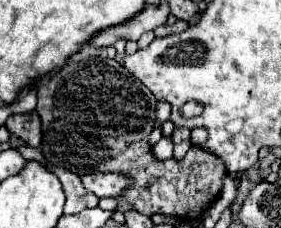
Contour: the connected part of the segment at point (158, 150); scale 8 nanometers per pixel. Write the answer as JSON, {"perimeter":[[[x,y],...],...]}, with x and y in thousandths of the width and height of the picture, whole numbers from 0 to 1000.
{"perimeter":[[[577,601],[555,636],[548,636],[548,680],[562,680],[562,697],[591,697],[612,680],[612,601]]]}

